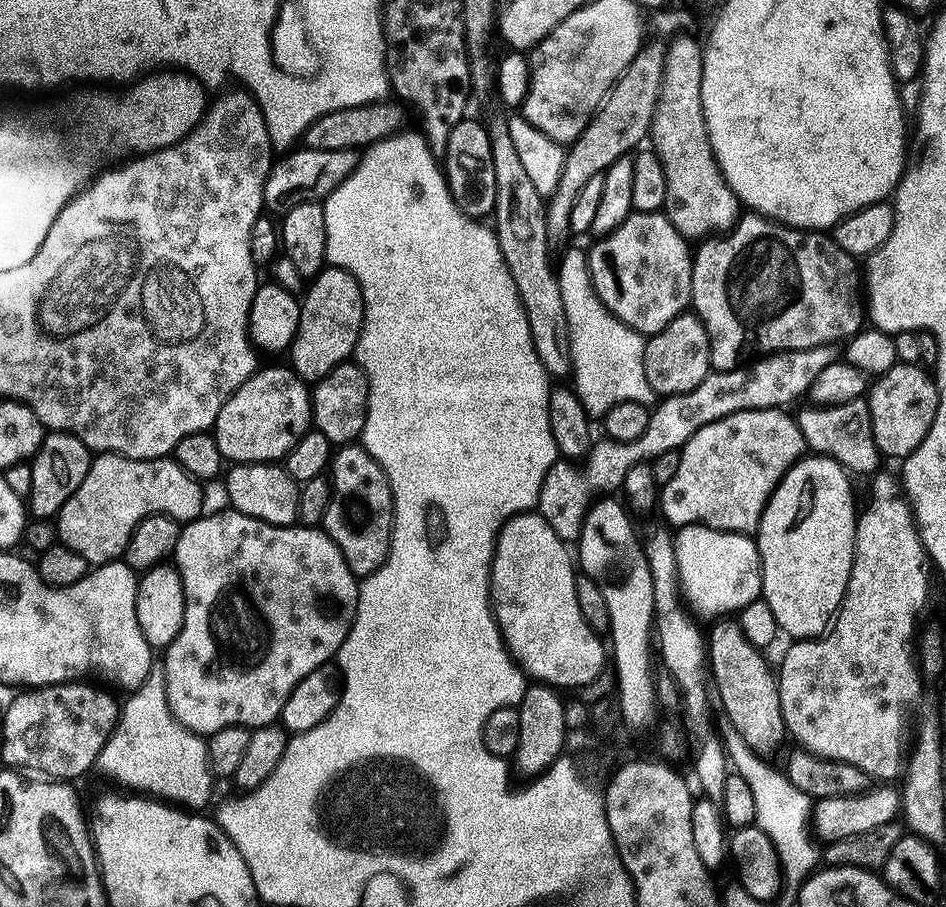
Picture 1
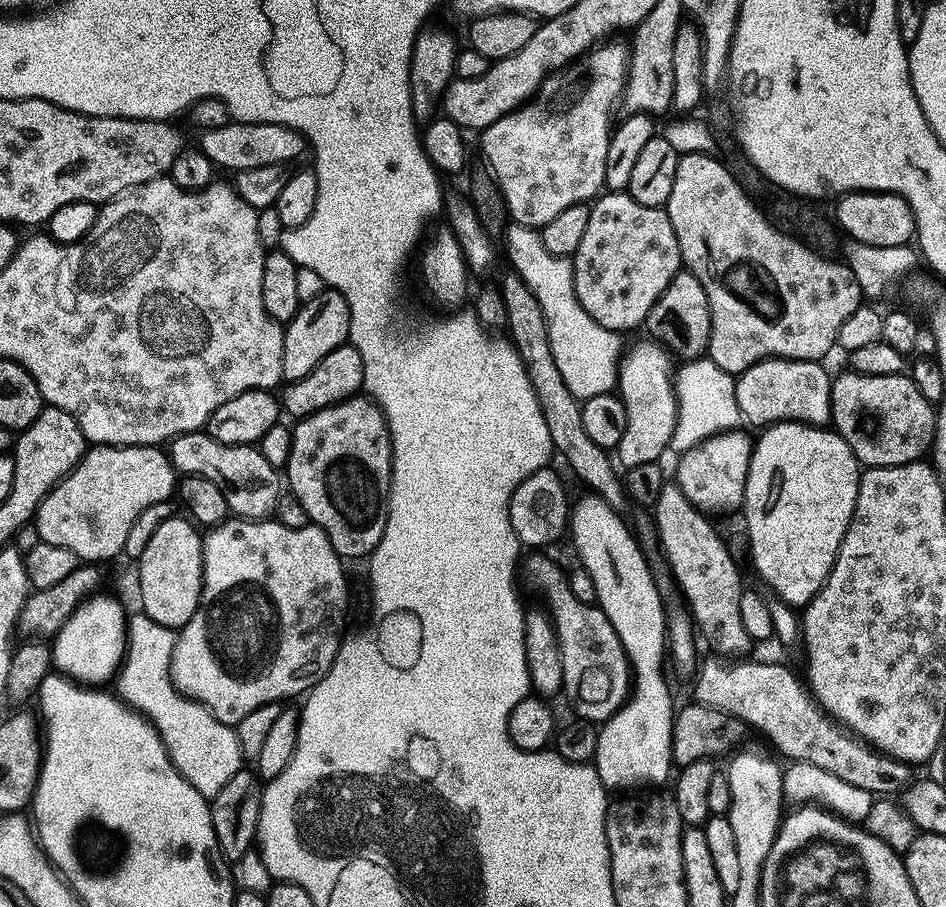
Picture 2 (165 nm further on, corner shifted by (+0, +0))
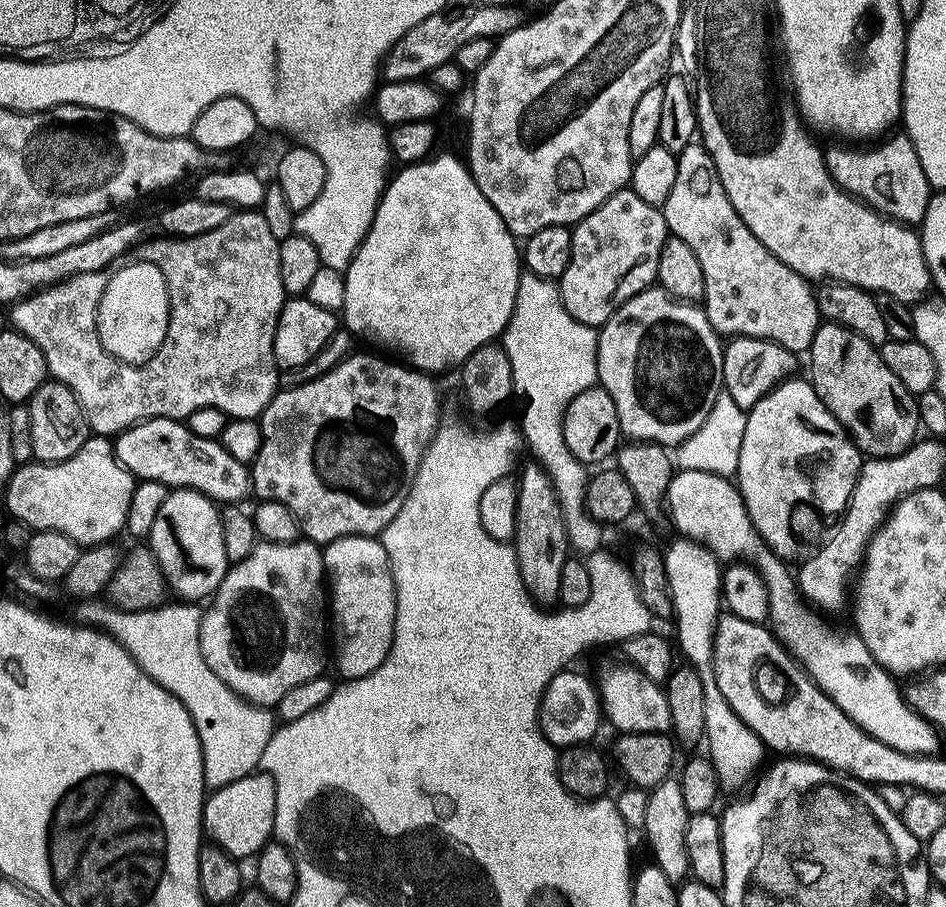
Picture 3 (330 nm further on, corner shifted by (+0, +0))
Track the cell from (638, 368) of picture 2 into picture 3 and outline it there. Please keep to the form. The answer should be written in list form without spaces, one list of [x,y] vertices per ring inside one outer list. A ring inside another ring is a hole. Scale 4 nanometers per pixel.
[[[659,286],[648,288],[642,294],[630,298],[626,306],[622,306],[612,317],[610,322],[606,322],[603,328],[599,329],[599,340],[597,342],[597,374],[599,376],[599,387],[614,398],[614,406],[618,406],[618,422],[622,422],[622,430],[629,441],[641,444],[660,444],[669,450],[679,449],[687,442],[692,435],[702,430],[703,424],[714,410],[715,403],[718,402],[720,393],[725,391],[723,380],[723,360],[725,345],[721,337],[710,326],[707,315],[692,316],[693,305],[687,300],[676,300],[668,292]]]

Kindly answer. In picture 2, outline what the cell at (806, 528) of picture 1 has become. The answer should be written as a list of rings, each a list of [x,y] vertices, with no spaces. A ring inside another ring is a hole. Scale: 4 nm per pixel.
[[[773,424],[763,433],[764,437],[755,441],[752,462],[749,464],[749,480],[745,490],[742,515],[748,519],[748,540],[752,543],[752,560],[756,563],[756,572],[773,588],[775,595],[783,600],[785,604],[795,610],[803,610],[811,604],[820,591],[826,586],[830,574],[834,570],[836,560],[840,557],[842,542],[848,533],[848,527],[852,524],[854,510],[858,502],[860,493],[860,477],[862,475],[862,465],[856,459],[856,455],[850,450],[850,446],[839,432],[828,428],[813,428],[810,424]]]

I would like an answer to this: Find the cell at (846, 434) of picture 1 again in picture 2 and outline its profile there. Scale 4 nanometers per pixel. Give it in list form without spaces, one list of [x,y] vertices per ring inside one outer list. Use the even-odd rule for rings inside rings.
[[[764,360],[755,364],[736,381],[737,400],[743,419],[760,427],[769,428],[773,424],[810,424],[813,428],[828,428],[832,421],[832,381],[833,373],[824,369],[823,363],[815,360]]]

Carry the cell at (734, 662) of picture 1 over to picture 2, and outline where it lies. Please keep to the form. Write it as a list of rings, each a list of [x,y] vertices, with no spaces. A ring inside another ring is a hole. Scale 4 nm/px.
[[[676,482],[665,483],[654,509],[655,533],[664,547],[672,574],[688,599],[691,619],[699,635],[708,639],[713,648],[711,651],[717,657],[744,658],[754,648],[754,641],[742,623],[742,598],[746,591],[744,576],[727,542],[708,520],[711,519],[691,504]]]

